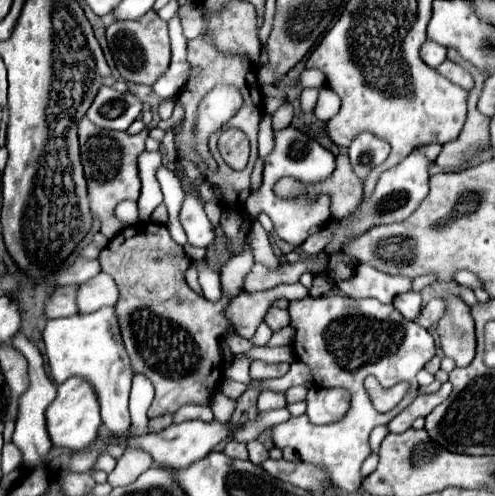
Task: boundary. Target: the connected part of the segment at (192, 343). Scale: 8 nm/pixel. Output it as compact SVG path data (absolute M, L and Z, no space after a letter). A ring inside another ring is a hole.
M138 222L138 226L124 228L100 252L98 262L102 272L110 274L120 290L114 310L134 372L150 378L156 388L148 418L176 412L184 404L208 404L222 378L220 364L224 364L224 360L220 356L220 336L230 326L224 316L230 298L222 294L218 302L208 302L190 290L184 274L192 260L184 248L170 238L168 230L156 222ZM128 244L132 246L132 284L128 276Z

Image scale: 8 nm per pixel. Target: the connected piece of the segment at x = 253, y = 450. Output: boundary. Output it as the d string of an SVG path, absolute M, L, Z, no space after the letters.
M252 442L252 444L248 444L248 452L250 452L250 462L254 462L254 464L262 464L264 460L268 460L268 450L262 446L262 444L258 444L258 442Z

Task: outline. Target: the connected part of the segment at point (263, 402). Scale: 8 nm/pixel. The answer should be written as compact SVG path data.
M262 392L260 398L258 398L258 414L262 412L268 412L268 410L276 410L276 408L284 408L288 402L286 402L286 396L284 394L278 394L278 392Z

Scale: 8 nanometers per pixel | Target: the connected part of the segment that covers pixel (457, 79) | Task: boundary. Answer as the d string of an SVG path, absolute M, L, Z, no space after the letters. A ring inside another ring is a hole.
M446 60L446 62L442 62L442 64L436 68L436 72L438 72L438 74L442 74L444 78L452 80L452 82L454 82L454 84L458 84L460 88L470 90L470 74L468 74L462 66L452 64L450 60Z

